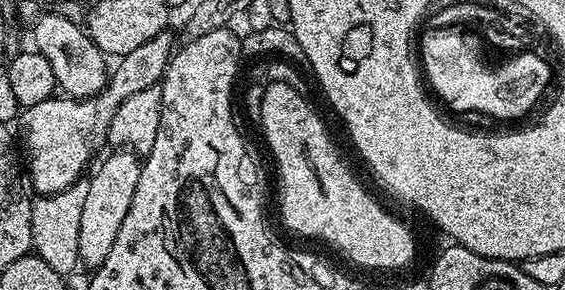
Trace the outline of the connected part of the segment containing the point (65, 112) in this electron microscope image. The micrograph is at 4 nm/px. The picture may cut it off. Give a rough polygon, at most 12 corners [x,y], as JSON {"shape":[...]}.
{"shape":[[167,31],[113,66],[97,97],[21,110],[35,194],[83,180],[120,103],[161,82]]}

